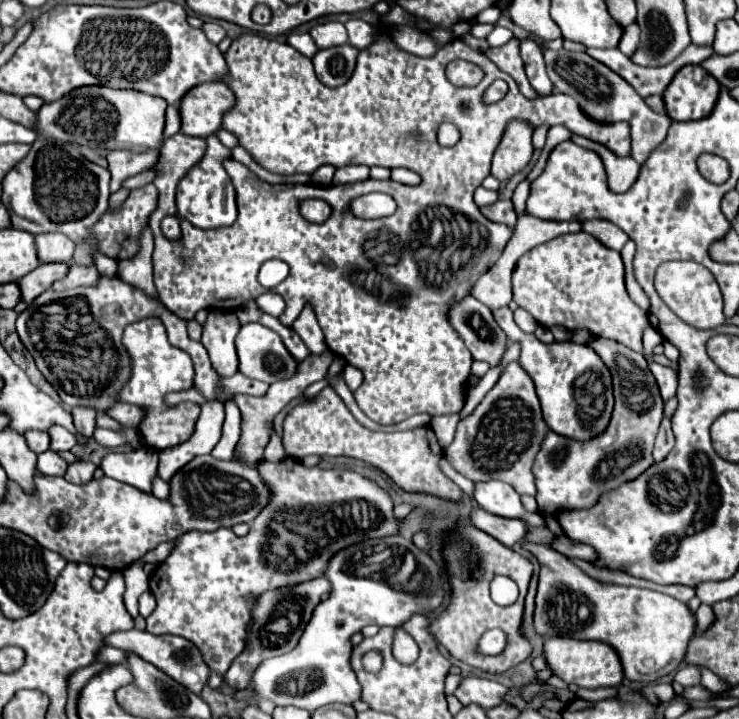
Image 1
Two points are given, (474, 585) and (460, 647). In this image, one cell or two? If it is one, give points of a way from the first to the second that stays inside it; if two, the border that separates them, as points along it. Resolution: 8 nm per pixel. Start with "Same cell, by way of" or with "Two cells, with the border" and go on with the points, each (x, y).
Same cell, by way of (461, 646)

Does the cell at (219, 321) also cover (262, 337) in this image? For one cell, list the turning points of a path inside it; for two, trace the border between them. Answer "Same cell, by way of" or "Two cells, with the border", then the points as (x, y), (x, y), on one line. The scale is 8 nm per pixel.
Two cells, with the border (238, 372), (239, 364), (235, 341), (237, 335), (239, 334), (240, 328), (242, 327), (242, 324)

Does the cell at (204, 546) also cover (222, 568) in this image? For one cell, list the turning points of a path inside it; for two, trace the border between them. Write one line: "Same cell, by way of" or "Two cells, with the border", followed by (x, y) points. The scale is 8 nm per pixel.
Same cell, by way of (215, 557)

